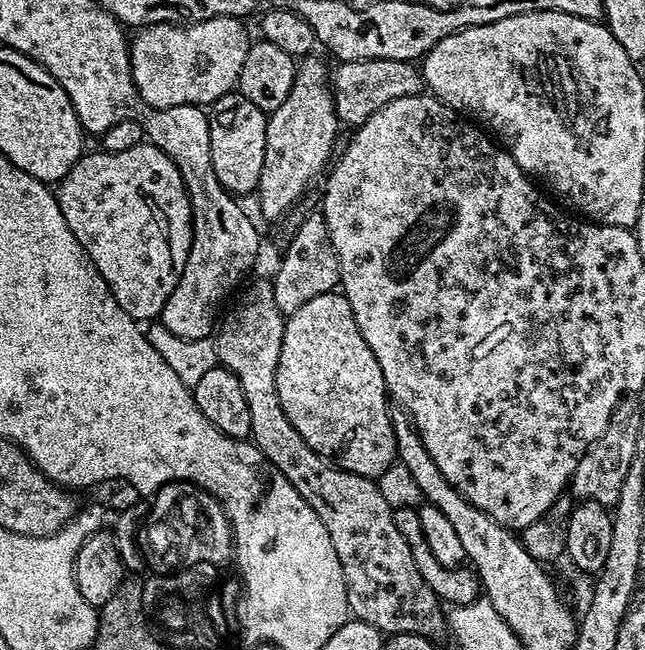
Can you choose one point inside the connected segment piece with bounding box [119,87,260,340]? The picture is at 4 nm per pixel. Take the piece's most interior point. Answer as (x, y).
(225, 241)

